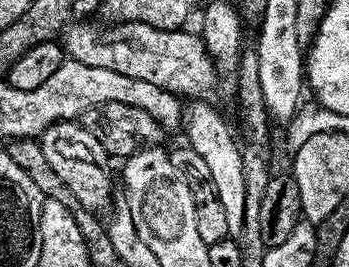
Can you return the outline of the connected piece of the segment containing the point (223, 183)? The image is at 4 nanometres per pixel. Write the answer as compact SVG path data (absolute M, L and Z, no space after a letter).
M195 101L192 107L185 111L185 128L187 127L186 142L209 165L209 173L213 173L213 185L217 189L217 197L221 197L221 205L225 205L225 217L229 221L231 231L239 233L245 217L245 172L242 168L242 153L240 144L235 144L231 131L225 120L219 116L219 111L207 101Z

